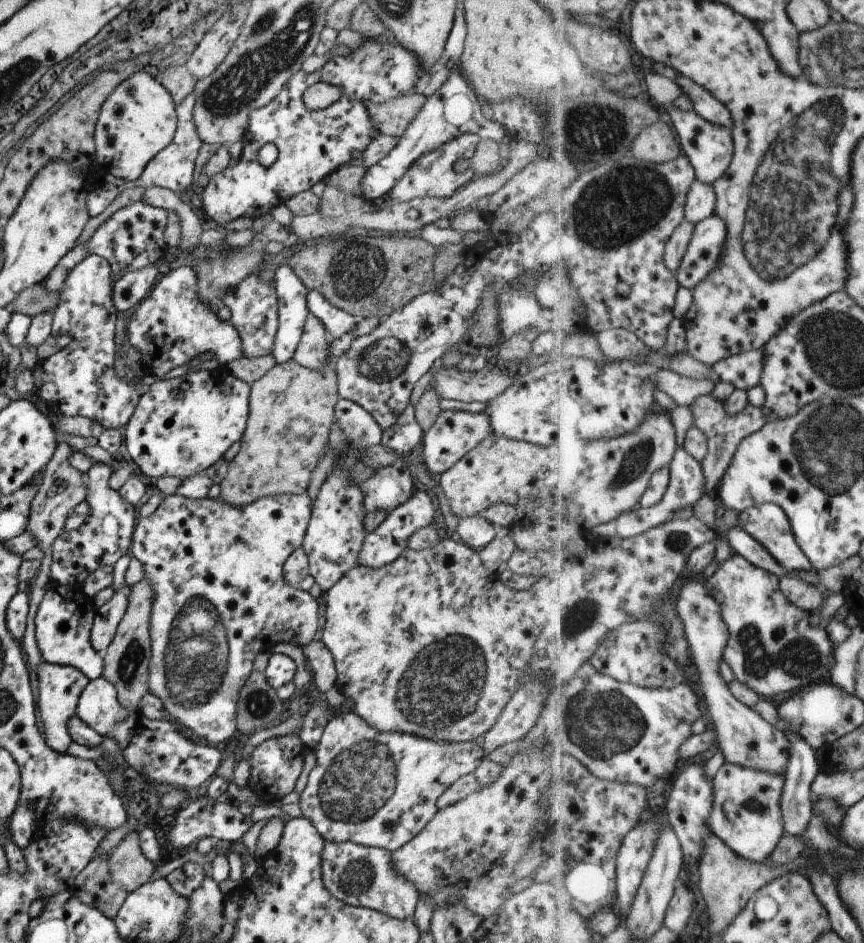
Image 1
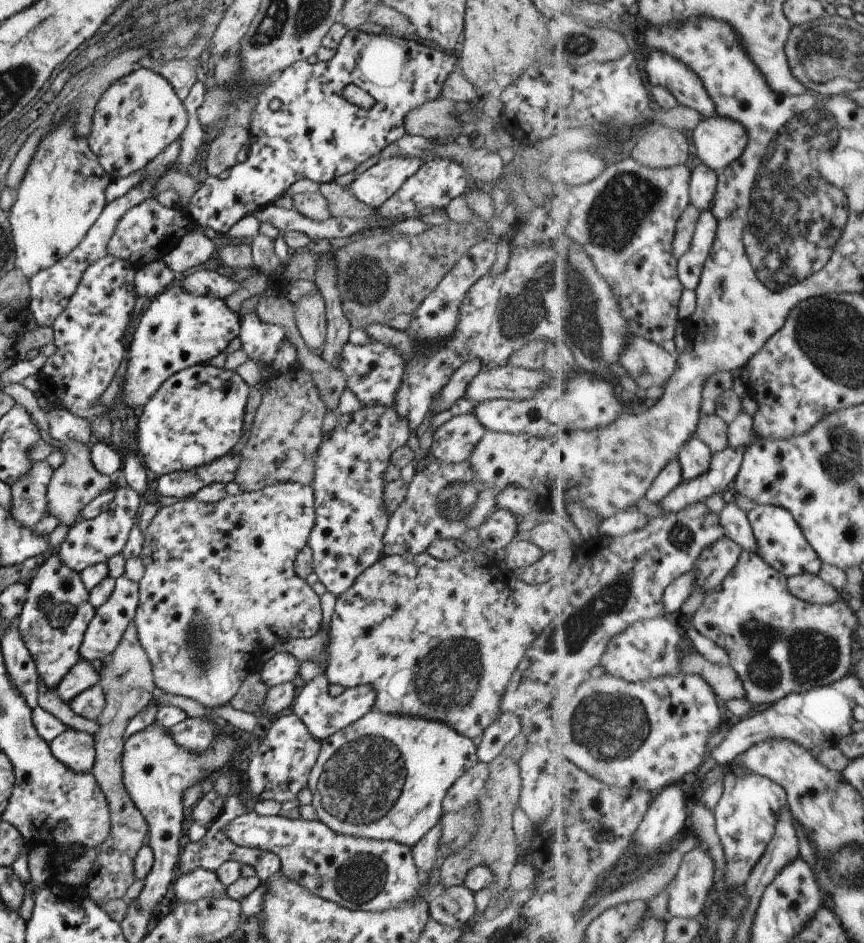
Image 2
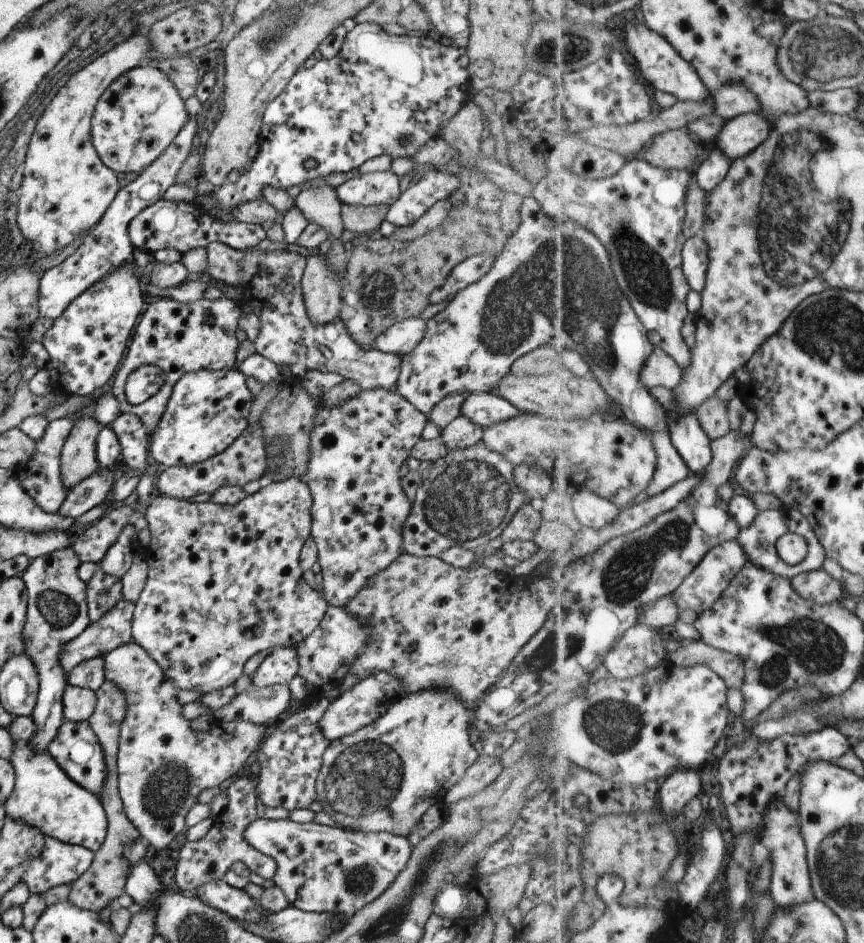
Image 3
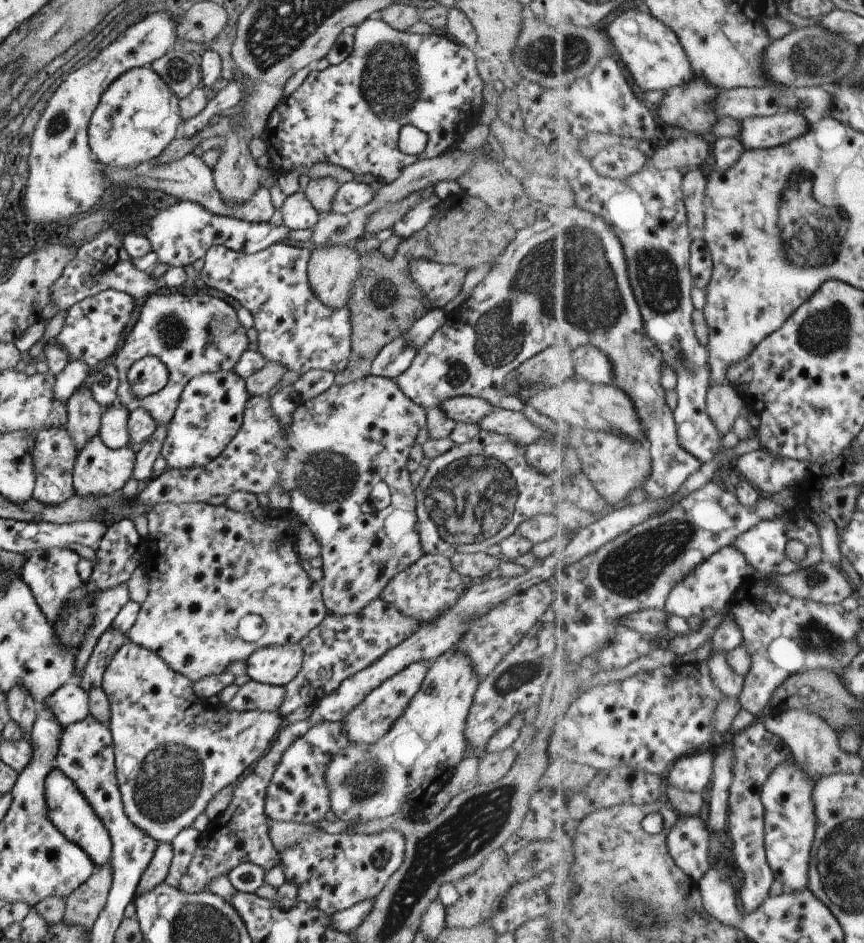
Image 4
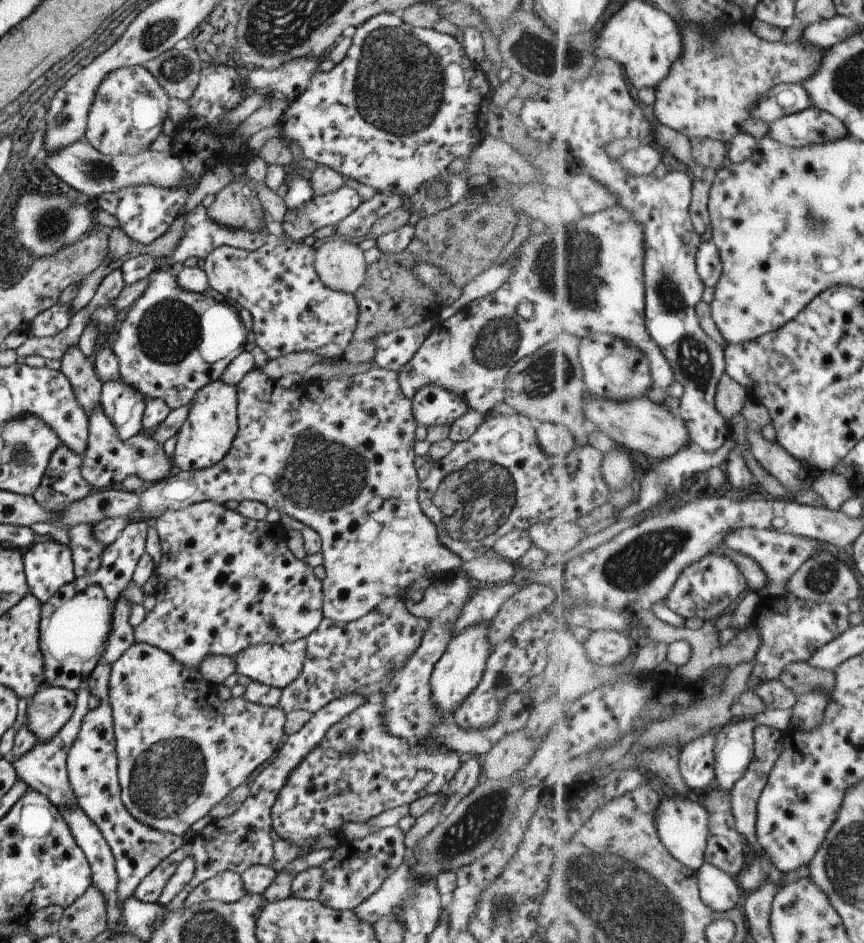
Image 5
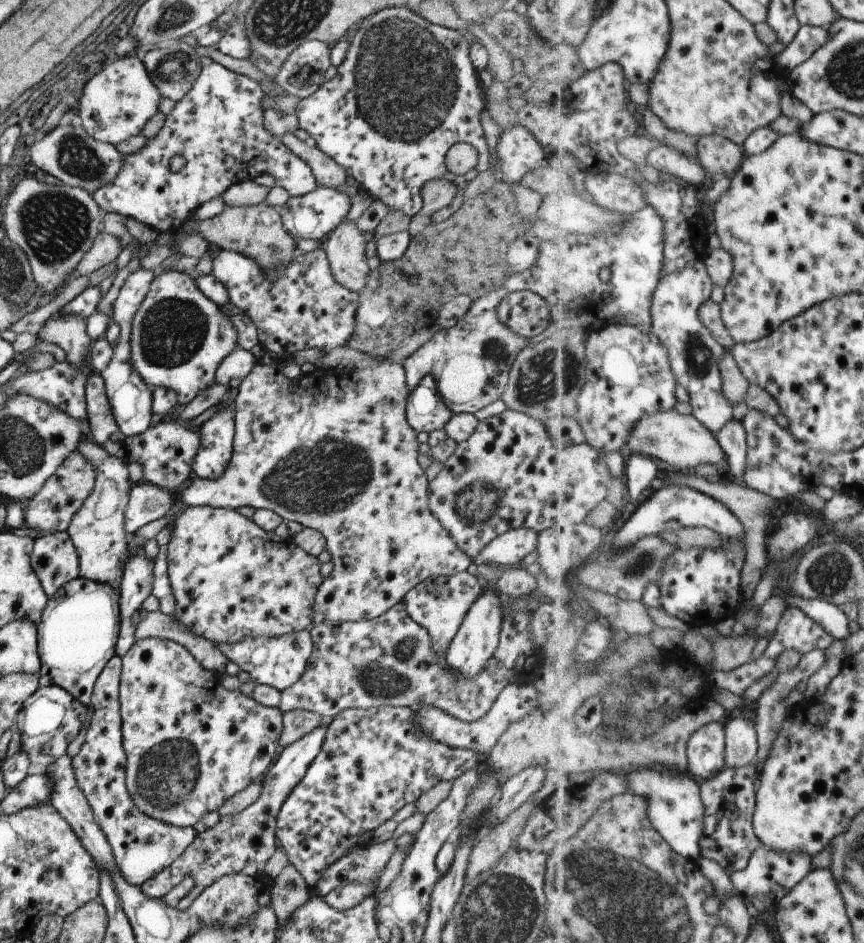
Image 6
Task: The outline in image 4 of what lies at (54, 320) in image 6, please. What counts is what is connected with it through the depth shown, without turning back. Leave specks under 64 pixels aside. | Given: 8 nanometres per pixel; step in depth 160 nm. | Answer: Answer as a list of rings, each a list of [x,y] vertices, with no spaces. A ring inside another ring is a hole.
[[[83,386],[69,395],[65,405],[68,416],[65,431],[74,442],[76,452],[79,452],[85,442],[98,434],[103,408],[92,397],[89,387]]]

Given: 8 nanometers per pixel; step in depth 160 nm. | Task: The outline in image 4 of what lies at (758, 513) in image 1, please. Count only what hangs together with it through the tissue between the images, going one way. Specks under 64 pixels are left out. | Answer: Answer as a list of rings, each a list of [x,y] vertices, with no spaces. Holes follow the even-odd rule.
[[[811,517],[806,520],[804,526],[797,523],[786,523],[781,519],[774,521],[761,521],[757,526],[741,534],[734,544],[745,555],[747,562],[763,574],[788,575],[798,570],[807,569],[818,565],[825,560],[825,552],[822,545],[822,534],[819,527]],[[791,541],[799,541],[807,547],[805,560],[794,561],[788,557],[787,547]]]

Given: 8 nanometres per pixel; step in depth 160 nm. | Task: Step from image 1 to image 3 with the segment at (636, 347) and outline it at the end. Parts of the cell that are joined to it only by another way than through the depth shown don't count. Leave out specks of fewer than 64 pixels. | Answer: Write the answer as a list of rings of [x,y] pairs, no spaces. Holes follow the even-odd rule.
[[[655,348],[654,353],[647,361],[646,368],[642,370],[642,381],[650,388],[663,386],[674,391],[684,372],[677,361],[662,348]]]

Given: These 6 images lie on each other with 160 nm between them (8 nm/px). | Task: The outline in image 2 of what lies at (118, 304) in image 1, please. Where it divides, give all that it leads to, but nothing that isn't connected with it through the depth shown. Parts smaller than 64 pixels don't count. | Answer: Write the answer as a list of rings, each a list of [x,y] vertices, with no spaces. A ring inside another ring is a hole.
[[[162,260],[141,265],[134,276],[136,298],[138,296],[154,297],[174,282],[174,272],[165,266]]]

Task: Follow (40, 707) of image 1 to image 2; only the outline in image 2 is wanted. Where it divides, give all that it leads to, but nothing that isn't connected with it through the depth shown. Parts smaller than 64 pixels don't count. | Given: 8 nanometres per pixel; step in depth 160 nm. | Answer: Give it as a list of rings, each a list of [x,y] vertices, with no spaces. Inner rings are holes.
[[[77,661],[59,681],[54,692],[66,704],[82,690],[98,684],[98,672],[87,661]],[[68,732],[57,735],[48,742],[51,754],[69,770],[89,773],[94,759],[94,737],[84,732]]]

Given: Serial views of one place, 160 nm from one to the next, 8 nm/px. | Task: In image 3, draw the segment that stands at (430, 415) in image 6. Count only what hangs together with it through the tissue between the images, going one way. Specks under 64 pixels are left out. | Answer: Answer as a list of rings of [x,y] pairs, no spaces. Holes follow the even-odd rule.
[[[467,393],[460,414],[482,429],[521,413],[510,402],[493,393]]]

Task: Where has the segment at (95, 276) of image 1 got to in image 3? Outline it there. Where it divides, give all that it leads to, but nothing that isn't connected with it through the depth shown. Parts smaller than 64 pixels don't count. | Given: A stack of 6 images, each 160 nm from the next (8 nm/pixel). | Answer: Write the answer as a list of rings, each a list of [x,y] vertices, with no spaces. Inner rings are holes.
[[[133,260],[124,261],[119,268],[110,271],[106,277],[93,283],[89,289],[74,298],[57,318],[52,320],[51,326],[40,338],[42,347],[48,354],[48,361],[44,369],[48,372],[53,394],[87,396],[87,394],[95,393],[99,388],[106,386],[105,382],[115,374],[117,370],[115,368],[124,356],[127,340],[133,332],[133,326],[135,326],[135,322],[143,310],[143,302],[146,300],[142,297],[137,276],[132,270],[134,266]]]

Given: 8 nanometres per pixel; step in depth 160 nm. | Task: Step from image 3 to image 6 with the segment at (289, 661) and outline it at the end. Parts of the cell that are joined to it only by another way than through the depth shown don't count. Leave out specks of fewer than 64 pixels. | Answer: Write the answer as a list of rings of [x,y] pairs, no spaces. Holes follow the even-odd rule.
[[[309,627],[279,635],[278,637],[245,637],[234,643],[219,643],[217,648],[228,661],[235,662],[259,685],[275,687],[281,692],[290,687],[306,669],[307,659],[312,651]]]

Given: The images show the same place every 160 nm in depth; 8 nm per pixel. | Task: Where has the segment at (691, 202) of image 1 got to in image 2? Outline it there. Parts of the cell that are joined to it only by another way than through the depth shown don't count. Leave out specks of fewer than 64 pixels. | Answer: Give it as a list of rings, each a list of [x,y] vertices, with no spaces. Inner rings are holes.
[[[699,163],[693,170],[690,182],[690,195],[692,203],[702,212],[710,210],[711,203],[718,193],[718,180],[720,173],[708,164]]]

